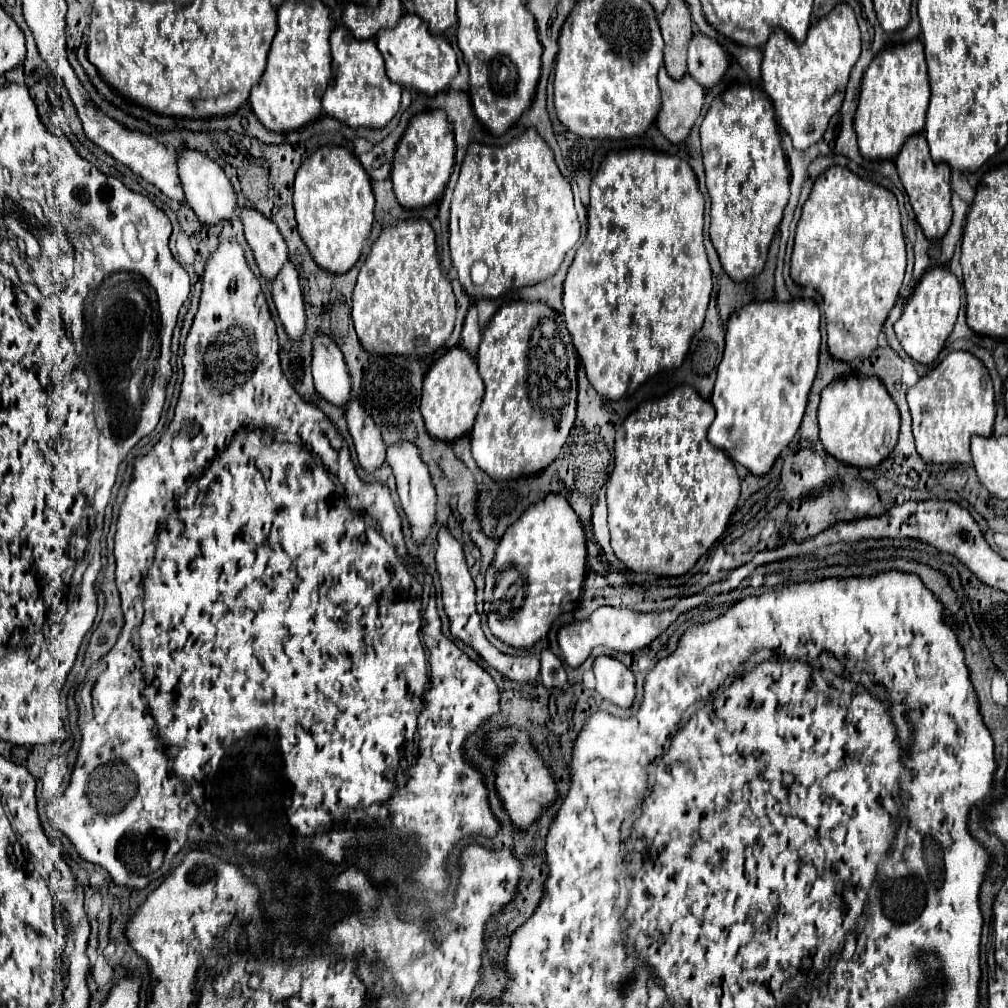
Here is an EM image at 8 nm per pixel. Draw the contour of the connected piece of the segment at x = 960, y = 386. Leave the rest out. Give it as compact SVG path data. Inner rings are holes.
M966 351L948 353L930 373L906 391L918 455L928 463L970 463L970 437L990 437L996 407L992 379L978 357Z

